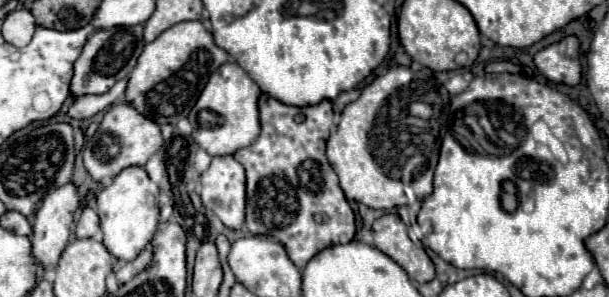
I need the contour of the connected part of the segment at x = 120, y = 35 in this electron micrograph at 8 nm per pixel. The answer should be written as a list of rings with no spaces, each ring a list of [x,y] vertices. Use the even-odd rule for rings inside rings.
[[[133,25],[129,27],[111,27],[111,29],[101,29],[95,31],[85,47],[79,59],[75,61],[75,75],[71,81],[71,95],[73,99],[79,99],[83,95],[103,95],[107,93],[119,79],[129,77],[133,71],[141,51],[145,47],[143,41],[143,25]]]

